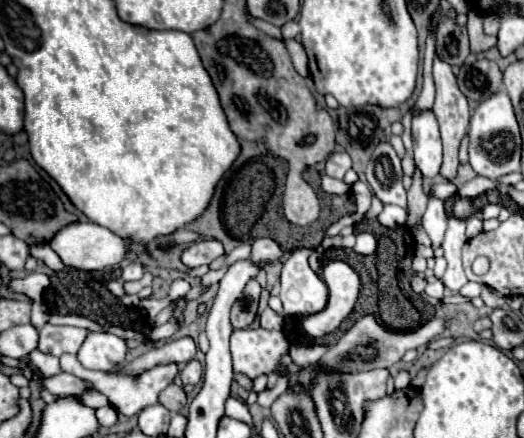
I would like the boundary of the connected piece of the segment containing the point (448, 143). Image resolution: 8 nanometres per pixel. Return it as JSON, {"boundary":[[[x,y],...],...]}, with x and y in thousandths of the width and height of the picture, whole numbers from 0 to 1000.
{"boundary":[[[834,126],[826,135],[826,180],[830,180],[830,203],[834,203],[834,221],[830,221],[830,240],[826,240],[826,258],[838,276],[838,295],[842,295],[842,322],[845,322],[845,377],[842,377],[842,404],[853,413],[865,413],[872,404],[872,381],[876,381],[876,363],[872,363],[872,345],[876,345],[876,326],[884,304],[895,290],[895,240],[891,240],[891,221],[876,208],[868,171],[861,162],[861,148],[842,139]]]}

